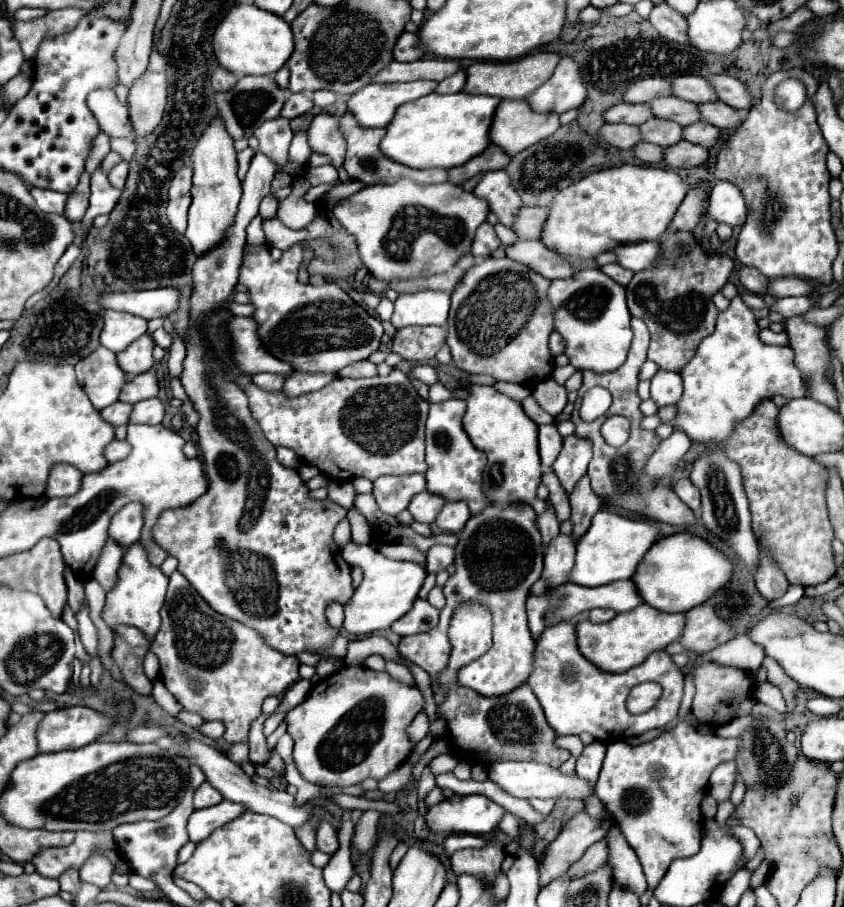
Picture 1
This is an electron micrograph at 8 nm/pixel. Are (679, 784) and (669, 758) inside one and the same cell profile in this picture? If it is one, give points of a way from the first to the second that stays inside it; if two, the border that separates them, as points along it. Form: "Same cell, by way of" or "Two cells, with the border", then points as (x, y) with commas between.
Same cell, by way of (687, 767)

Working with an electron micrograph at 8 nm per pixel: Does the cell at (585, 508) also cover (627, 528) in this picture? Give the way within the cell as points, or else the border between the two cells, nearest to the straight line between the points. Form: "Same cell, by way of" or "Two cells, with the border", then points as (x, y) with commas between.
Two cells, with the border (576, 542), (590, 529), (592, 518), (605, 505)

